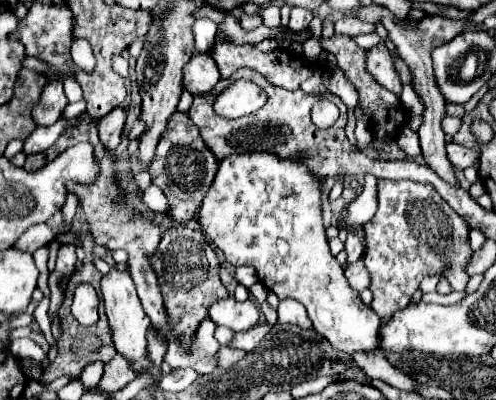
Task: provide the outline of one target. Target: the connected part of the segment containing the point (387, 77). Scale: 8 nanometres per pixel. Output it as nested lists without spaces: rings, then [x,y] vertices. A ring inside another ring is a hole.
[[[379,43],[367,51],[367,71],[375,77],[375,81],[379,81],[379,85],[389,89],[391,93],[401,95],[403,83],[393,67],[393,59],[385,43]]]

